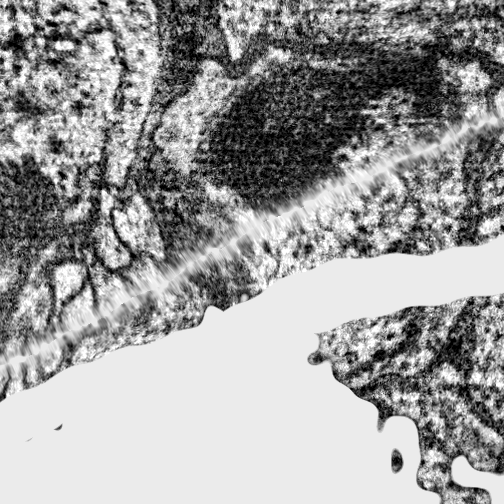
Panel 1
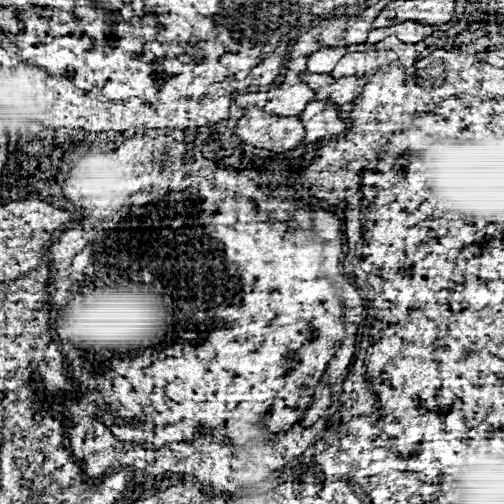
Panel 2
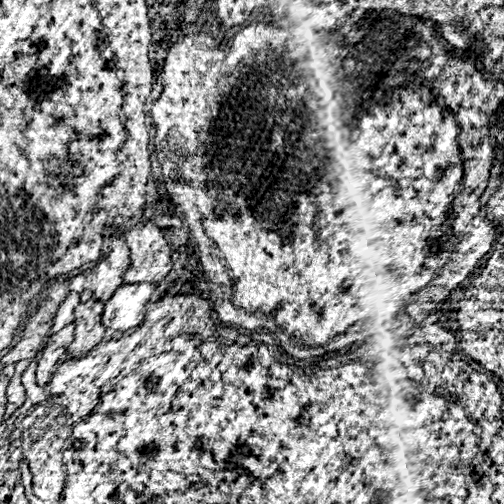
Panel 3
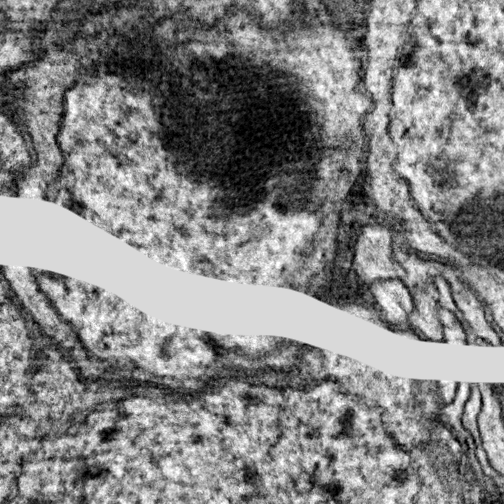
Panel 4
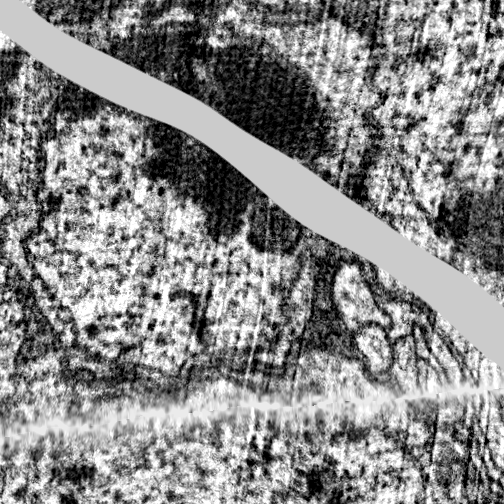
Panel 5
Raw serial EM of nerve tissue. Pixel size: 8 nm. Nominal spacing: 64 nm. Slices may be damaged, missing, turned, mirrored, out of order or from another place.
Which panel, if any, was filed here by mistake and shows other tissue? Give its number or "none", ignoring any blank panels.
none

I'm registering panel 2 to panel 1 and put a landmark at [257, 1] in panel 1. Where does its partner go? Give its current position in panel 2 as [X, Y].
[18, 241]

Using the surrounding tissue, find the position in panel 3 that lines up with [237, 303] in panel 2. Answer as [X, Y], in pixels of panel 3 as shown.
[296, 240]

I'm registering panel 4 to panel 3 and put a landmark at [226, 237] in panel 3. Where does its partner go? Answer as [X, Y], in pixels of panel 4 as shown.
[293, 229]

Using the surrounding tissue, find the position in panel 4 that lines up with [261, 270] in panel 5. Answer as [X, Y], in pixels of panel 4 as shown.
[284, 236]

